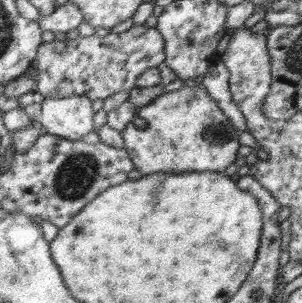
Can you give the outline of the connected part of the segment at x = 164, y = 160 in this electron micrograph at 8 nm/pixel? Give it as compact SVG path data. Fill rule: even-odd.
M194 82L178 87L175 91L164 92L152 99L145 106L137 108L136 120L128 123L121 131L124 149L131 157L134 167L142 176L154 173L194 173L212 172L224 173L226 167L232 165L238 158L240 130L234 127L228 116L220 110L218 102L208 94L201 84Z

